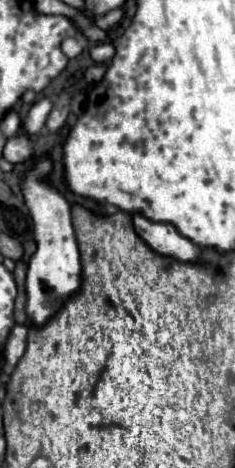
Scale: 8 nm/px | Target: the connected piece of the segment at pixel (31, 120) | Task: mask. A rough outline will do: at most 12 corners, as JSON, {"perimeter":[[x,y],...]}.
{"perimeter":[[51,99],[34,103],[23,121],[27,135],[43,129]]}

